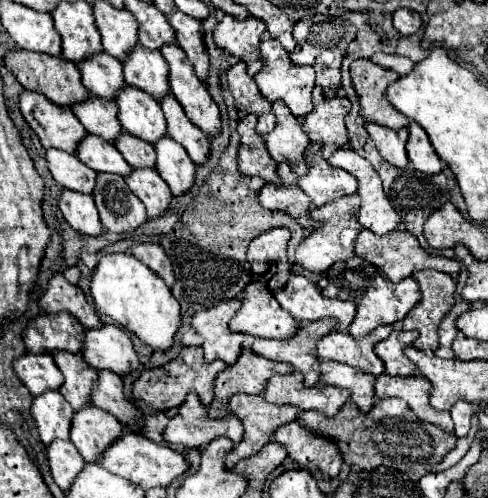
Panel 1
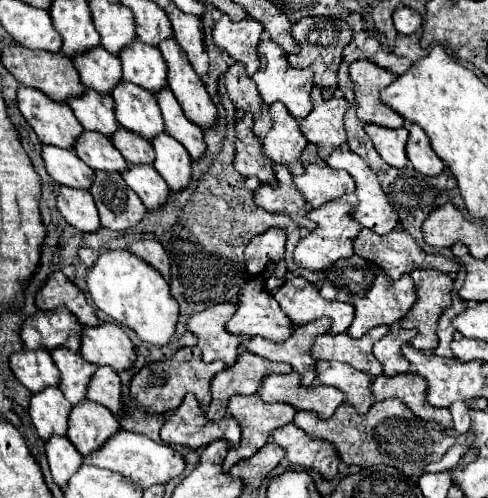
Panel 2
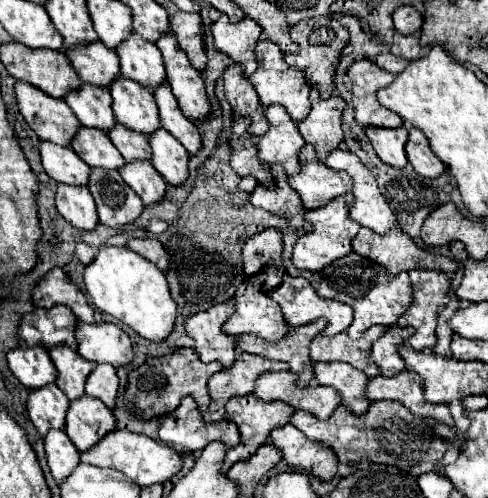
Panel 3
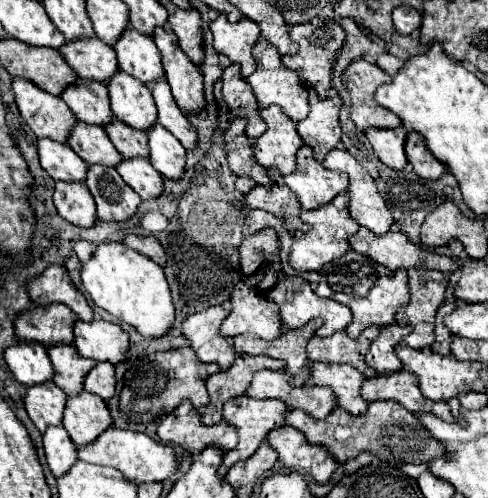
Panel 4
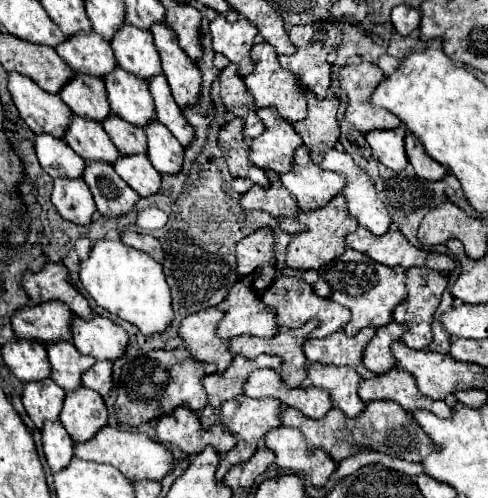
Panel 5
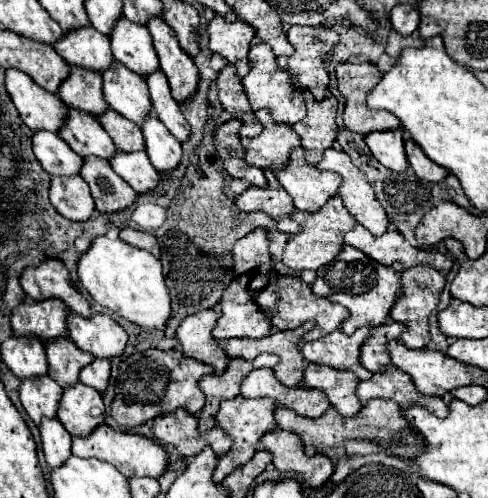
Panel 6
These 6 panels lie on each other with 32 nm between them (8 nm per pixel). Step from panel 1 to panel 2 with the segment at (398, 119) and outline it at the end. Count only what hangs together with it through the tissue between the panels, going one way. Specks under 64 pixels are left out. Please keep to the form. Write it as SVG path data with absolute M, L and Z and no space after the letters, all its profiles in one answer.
M356 60L350 66L350 78L354 84L358 116L364 124L378 124L386 128L402 128L404 118L380 100L380 92L396 80L396 74L376 66L370 60Z

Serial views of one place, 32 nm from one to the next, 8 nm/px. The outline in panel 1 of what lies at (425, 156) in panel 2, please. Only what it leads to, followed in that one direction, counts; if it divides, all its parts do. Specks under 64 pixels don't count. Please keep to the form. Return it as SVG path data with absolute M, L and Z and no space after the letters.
M410 122L408 132L410 132L410 138L406 144L406 152L408 152L408 158L414 164L414 168L420 172L428 172L428 174L440 172L442 170L440 156L436 154L434 146L430 144L430 138L424 132L424 128L416 122Z

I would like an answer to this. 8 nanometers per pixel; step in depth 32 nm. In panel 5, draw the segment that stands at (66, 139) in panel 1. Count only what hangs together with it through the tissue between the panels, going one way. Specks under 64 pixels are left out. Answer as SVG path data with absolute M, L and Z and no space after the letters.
M16 72L10 74L8 88L20 116L34 134L64 138L64 132L72 122L72 110L60 100L60 96L44 92L38 84Z

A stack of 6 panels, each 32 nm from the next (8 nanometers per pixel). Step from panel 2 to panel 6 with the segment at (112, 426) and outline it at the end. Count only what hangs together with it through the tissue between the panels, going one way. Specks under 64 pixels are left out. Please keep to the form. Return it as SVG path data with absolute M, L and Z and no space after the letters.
M80 382L72 388L64 388L58 420L64 424L70 436L88 436L106 420L106 408L100 392Z

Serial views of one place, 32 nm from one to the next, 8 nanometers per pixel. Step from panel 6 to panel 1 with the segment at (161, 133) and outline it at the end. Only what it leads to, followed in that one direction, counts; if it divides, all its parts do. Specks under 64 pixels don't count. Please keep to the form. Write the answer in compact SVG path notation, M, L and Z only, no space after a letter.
M168 136L160 140L160 144L154 146L158 160L156 160L156 170L162 176L162 180L170 186L174 196L186 194L194 186L194 174L196 174L196 164L192 164L190 156L170 140Z

